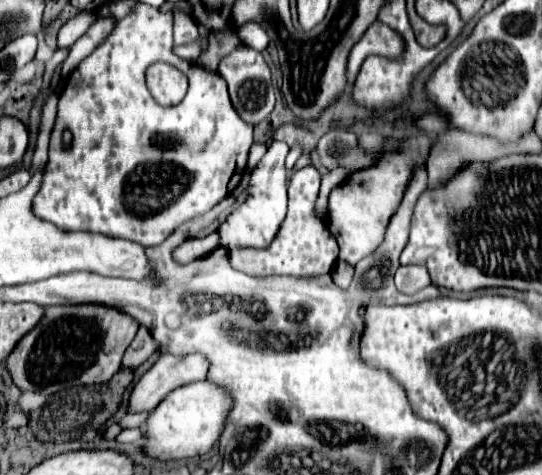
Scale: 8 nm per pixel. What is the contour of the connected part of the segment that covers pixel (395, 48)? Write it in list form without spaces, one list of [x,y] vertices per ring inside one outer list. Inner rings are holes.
[[[379,22],[371,24],[369,32],[363,34],[363,40],[359,40],[359,44],[355,44],[355,48],[351,50],[347,64],[349,84],[353,84],[357,70],[367,54],[391,54],[391,58],[397,58],[403,54],[403,50],[405,50],[405,40],[401,38],[401,34]]]

